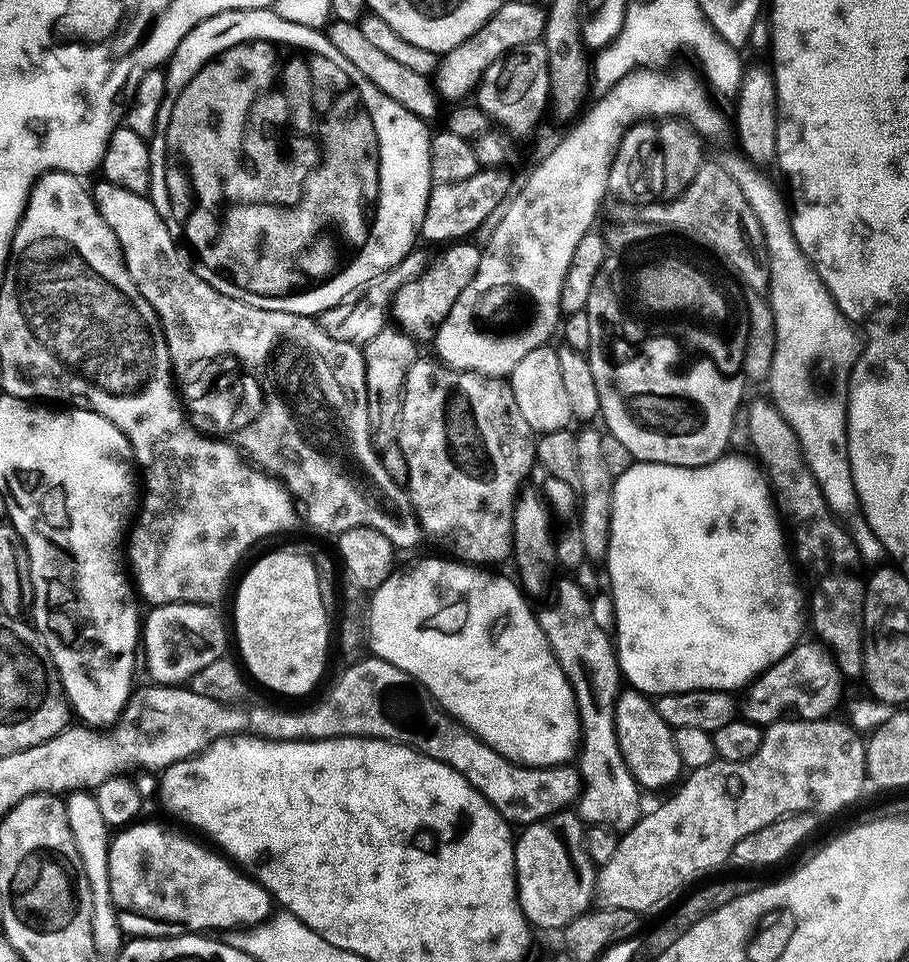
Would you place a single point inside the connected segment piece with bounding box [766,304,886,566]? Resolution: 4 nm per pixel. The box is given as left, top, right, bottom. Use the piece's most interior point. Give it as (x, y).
(816, 348)

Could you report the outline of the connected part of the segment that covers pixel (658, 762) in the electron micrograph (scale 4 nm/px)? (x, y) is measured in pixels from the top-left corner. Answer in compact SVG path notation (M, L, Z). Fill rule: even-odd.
M624 690L617 696L616 737L622 758L641 789L664 788L667 784L675 785L681 779L682 765L678 750L674 750L672 729L662 722L655 703L645 693Z

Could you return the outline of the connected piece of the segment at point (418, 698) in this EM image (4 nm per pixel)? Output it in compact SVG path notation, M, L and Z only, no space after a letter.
M365 658L349 663L333 686L313 708L305 712L271 712L260 708L252 716L251 731L265 740L334 740L337 736L369 736L372 740L390 740L394 744L407 744L417 748L422 754L458 770L462 778L470 782L486 799L494 805L496 812L516 826L536 824L550 816L563 812L580 799L582 781L579 771L572 766L554 768L530 768L526 764L515 764L507 760L498 750L482 742L469 728L464 727L448 715L432 696L410 674L398 670L385 660Z

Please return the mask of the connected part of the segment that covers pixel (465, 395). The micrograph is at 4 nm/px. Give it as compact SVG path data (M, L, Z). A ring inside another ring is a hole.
M417 358L408 368L405 374L403 400L400 412L400 432L398 443L402 454L406 454L406 466L408 467L408 483L406 496L412 499L411 511L416 514L416 521L420 523L421 533L428 536L440 548L445 548L449 557L473 566L492 566L488 564L500 564L504 559L513 555L512 551L512 519L516 510L516 501L525 487L528 475L536 464L536 441L532 427L522 418L522 410L518 410L518 402L514 402L511 383L499 376L489 376L480 371L452 368L451 365L441 362L439 359L423 360Z

